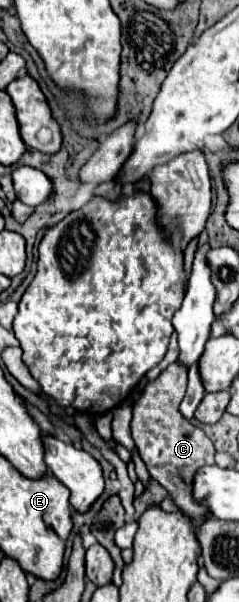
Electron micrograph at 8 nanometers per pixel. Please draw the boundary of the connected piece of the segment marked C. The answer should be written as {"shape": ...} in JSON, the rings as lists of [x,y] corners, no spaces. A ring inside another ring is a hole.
{"shape":[[[170,364],[156,380],[148,382],[142,390],[142,396],[134,402],[134,416],[132,416],[132,438],[140,450],[140,458],[148,466],[148,472],[154,480],[158,480],[178,504],[182,512],[194,516],[196,520],[212,518],[206,512],[206,504],[198,504],[194,498],[194,472],[206,464],[216,464],[214,460],[214,444],[204,436],[204,432],[194,426],[190,420],[182,416],[180,402],[186,392],[186,366],[184,364]]]}

